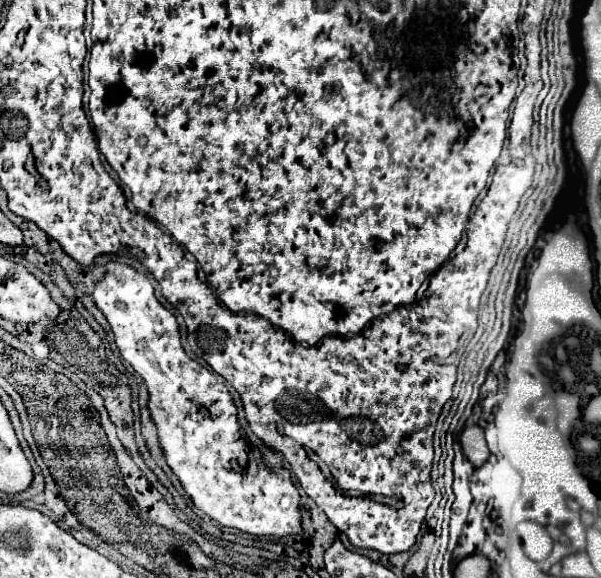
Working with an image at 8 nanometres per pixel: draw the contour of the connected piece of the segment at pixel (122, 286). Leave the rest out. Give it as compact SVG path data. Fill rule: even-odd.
M107 262L105 274L101 280L97 280L95 290L91 292L91 298L99 312L107 318L113 334L115 344L123 356L125 362L133 366L133 370L143 378L147 390L149 390L149 412L151 420L157 426L159 436L159 448L165 456L165 462L175 472L175 476L181 480L185 492L191 496L193 504L217 520L219 524L227 528L239 528L247 534L255 536L295 536L301 534L301 514L299 514L299 490L291 482L291 474L287 468L281 468L281 472L271 470L261 462L261 468L249 468L249 454L251 446L241 436L239 422L237 422L237 406L223 384L223 380L205 368L203 364L189 358L181 346L181 334L177 318L155 298L153 284L149 278L141 272L137 272L133 266L123 262Z

